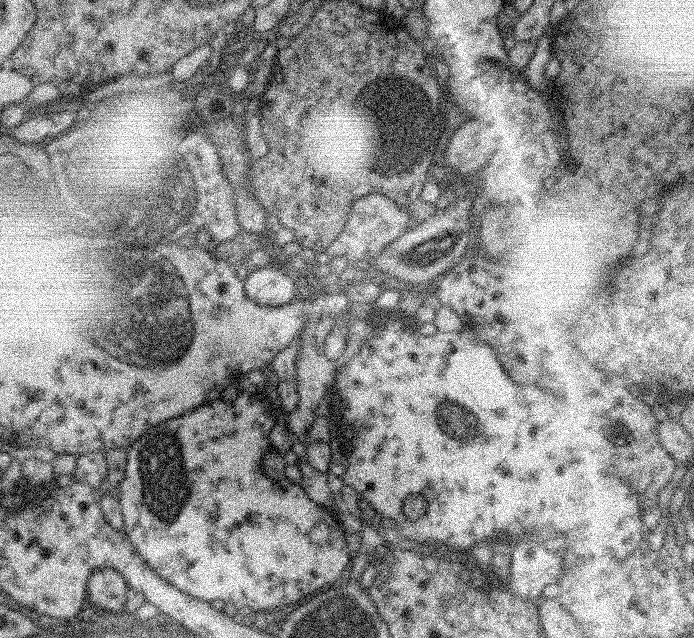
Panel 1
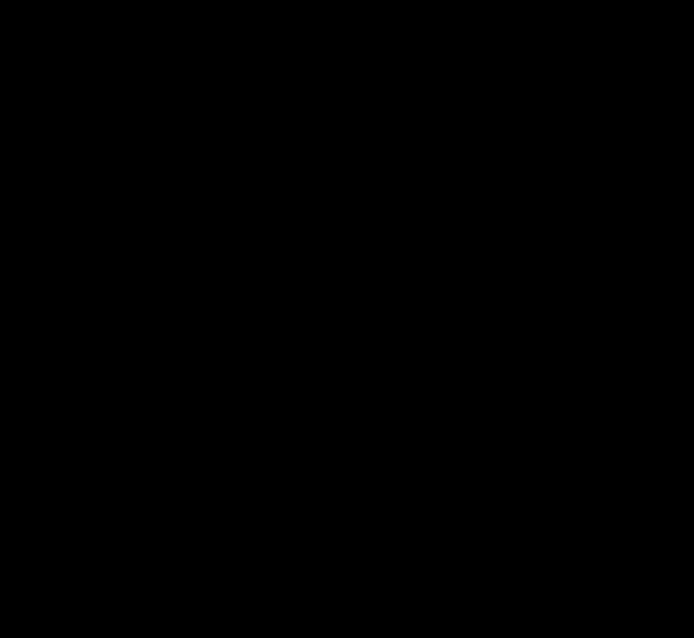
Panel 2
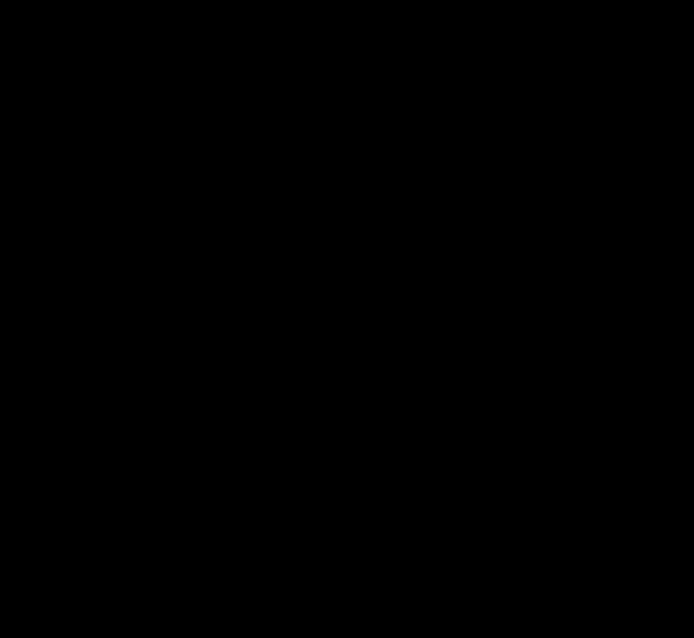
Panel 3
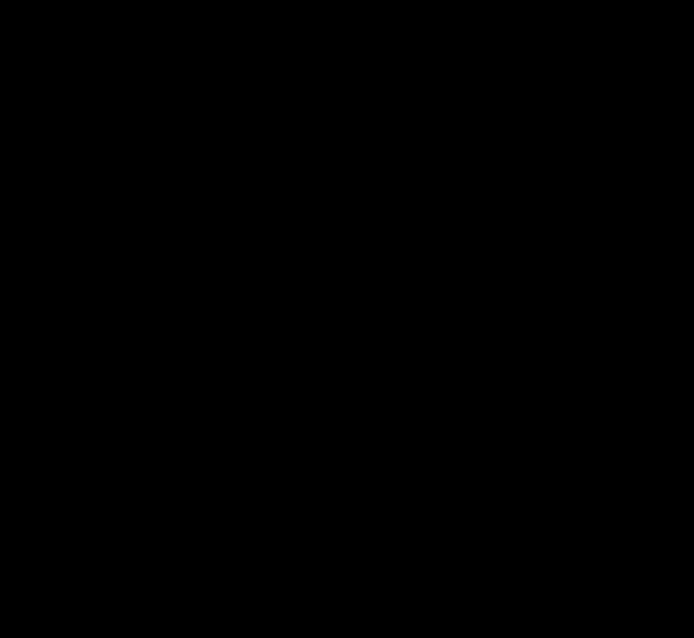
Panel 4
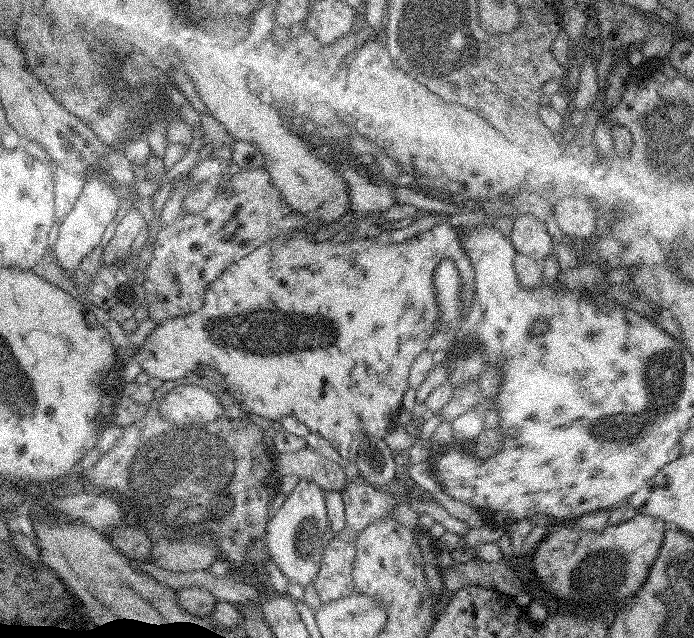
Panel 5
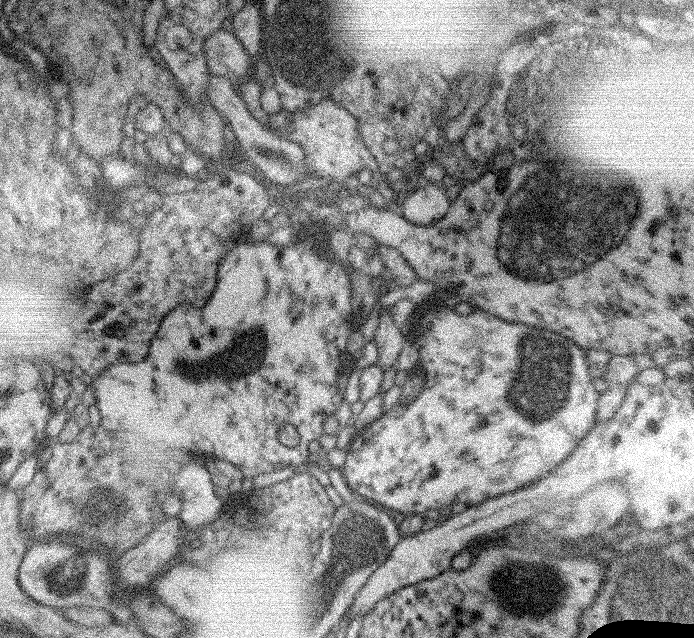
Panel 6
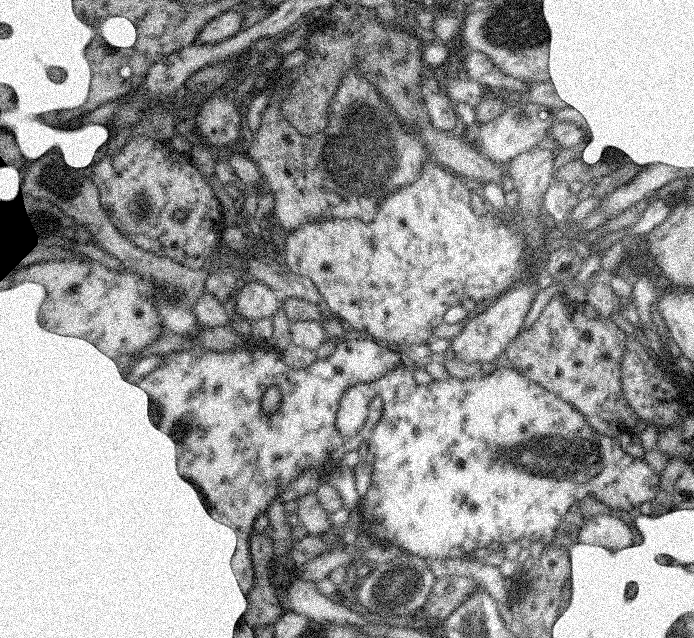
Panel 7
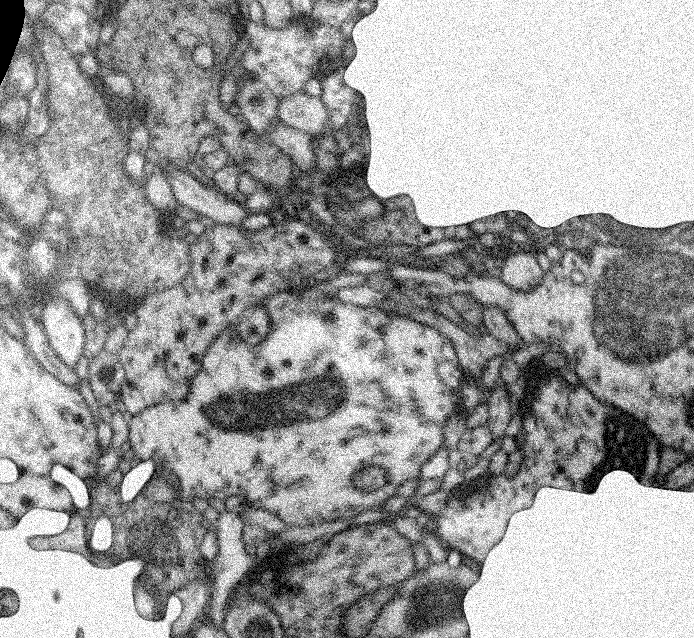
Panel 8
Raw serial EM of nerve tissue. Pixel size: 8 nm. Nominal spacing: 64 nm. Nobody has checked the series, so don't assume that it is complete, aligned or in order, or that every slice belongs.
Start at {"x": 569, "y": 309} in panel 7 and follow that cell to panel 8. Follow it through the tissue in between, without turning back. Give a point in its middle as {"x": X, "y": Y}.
{"x": 233, "y": 269}

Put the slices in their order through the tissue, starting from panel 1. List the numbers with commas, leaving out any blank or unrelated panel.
1, 6, 8, 5, 7

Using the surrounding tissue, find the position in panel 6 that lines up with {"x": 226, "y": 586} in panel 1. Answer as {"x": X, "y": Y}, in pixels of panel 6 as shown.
{"x": 452, "y": 490}

